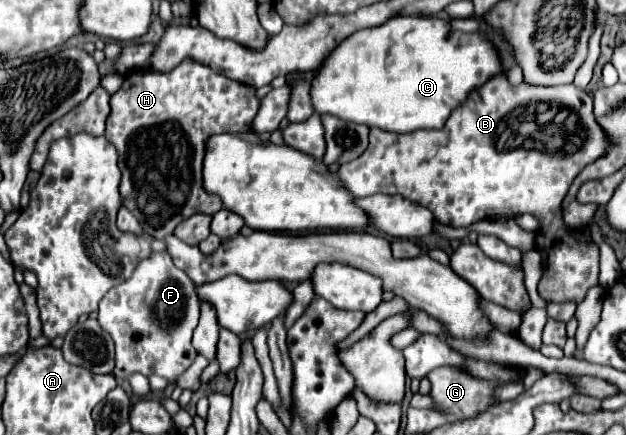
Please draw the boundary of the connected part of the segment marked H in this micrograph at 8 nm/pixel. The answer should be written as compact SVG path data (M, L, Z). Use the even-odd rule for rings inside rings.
M190 58L166 74L138 70L126 76L124 84L110 100L112 112L106 122L106 138L110 138L120 154L118 166L122 170L122 204L130 208L130 212L138 218L138 222L150 236L162 240L164 236L170 236L174 228L192 214L216 214L222 208L222 200L206 194L206 190L202 188L204 142L210 134L248 132L260 106L260 100L254 92L254 88L240 82L230 82L230 78L224 78L222 74L210 70L208 66L192 62Z

